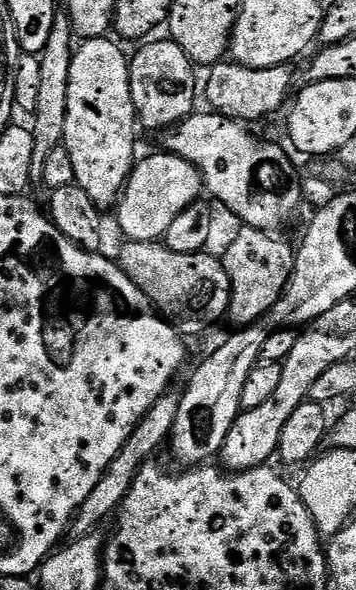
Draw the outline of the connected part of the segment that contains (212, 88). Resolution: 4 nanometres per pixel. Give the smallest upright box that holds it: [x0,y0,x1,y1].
[204,59,295,123]

